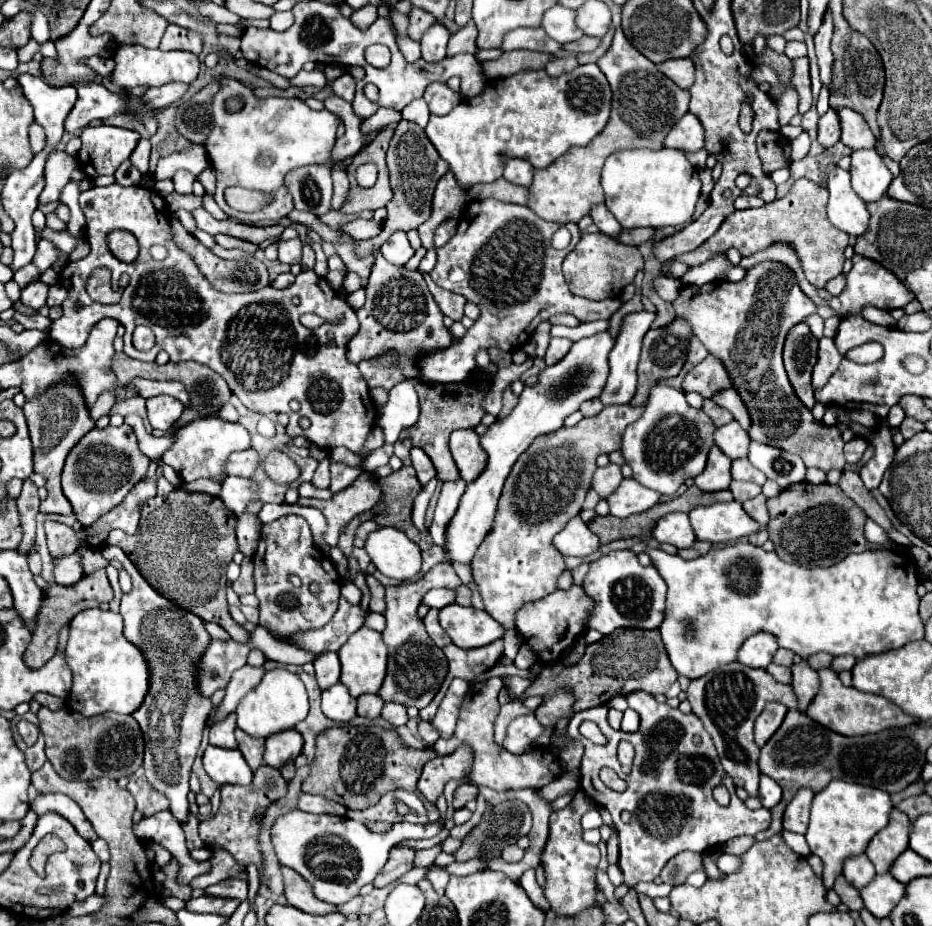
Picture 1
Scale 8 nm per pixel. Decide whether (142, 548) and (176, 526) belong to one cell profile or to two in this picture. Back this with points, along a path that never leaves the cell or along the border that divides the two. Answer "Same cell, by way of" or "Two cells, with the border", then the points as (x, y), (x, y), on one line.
Same cell, by way of (161, 545)

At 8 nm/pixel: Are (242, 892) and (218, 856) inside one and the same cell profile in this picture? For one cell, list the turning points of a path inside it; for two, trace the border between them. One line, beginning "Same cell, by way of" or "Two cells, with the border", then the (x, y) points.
Two cells, with the border (205, 889), (208, 886), (230, 878), (239, 878), (249, 883)

